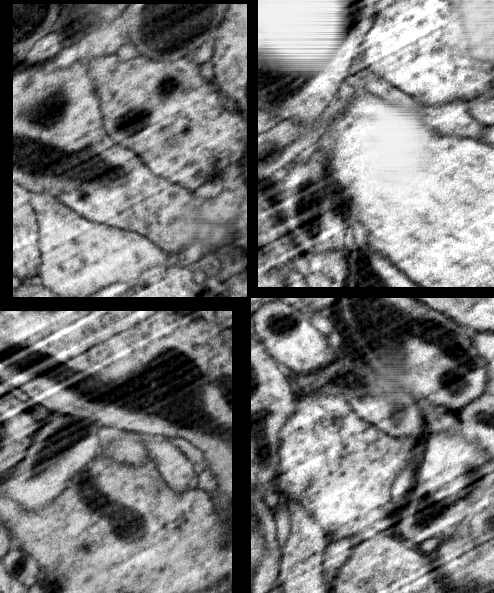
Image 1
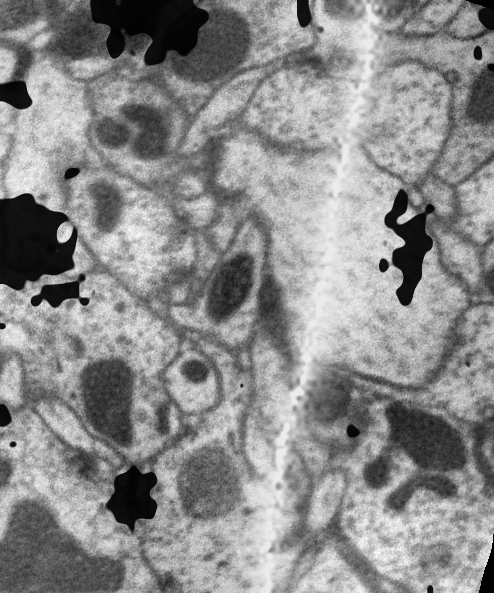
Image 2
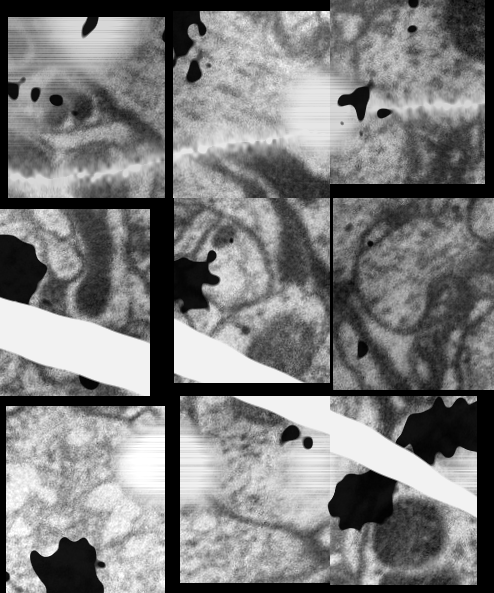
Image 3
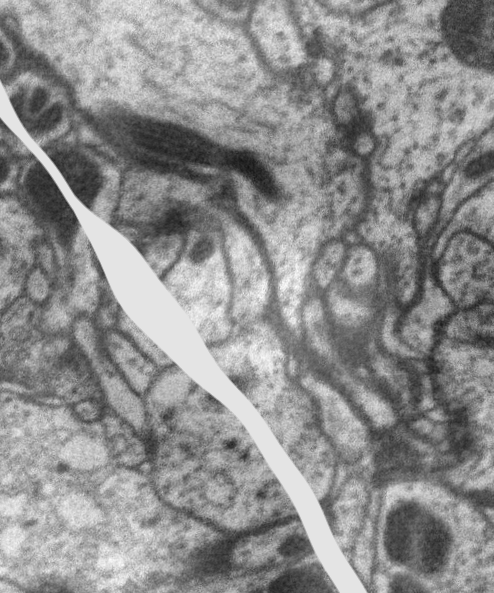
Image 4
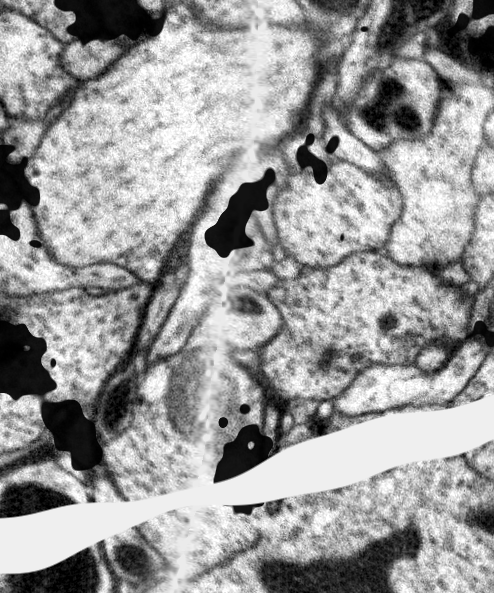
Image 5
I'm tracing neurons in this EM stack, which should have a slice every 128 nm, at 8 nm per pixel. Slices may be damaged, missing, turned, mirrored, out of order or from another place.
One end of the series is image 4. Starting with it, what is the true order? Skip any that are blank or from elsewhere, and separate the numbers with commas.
4, 3, 5, 2, 1

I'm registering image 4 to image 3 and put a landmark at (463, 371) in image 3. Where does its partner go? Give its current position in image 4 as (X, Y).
(434, 394)

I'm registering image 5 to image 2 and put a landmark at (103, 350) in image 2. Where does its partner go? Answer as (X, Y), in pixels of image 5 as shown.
(335, 322)

